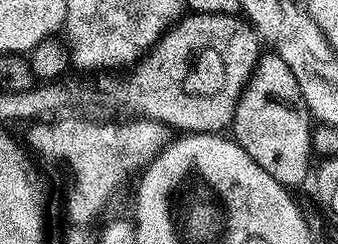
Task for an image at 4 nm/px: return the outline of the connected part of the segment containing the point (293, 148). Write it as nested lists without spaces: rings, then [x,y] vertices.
[[[274,54],[261,55],[232,119],[230,132],[236,143],[246,150],[246,154],[250,154],[250,158],[254,158],[254,162],[258,162],[258,166],[262,166],[262,170],[266,170],[266,174],[270,174],[270,178],[289,190],[296,190],[307,176],[309,179],[314,168],[313,131],[312,114],[302,98],[302,90],[298,90],[298,78],[290,74],[290,66]]]

